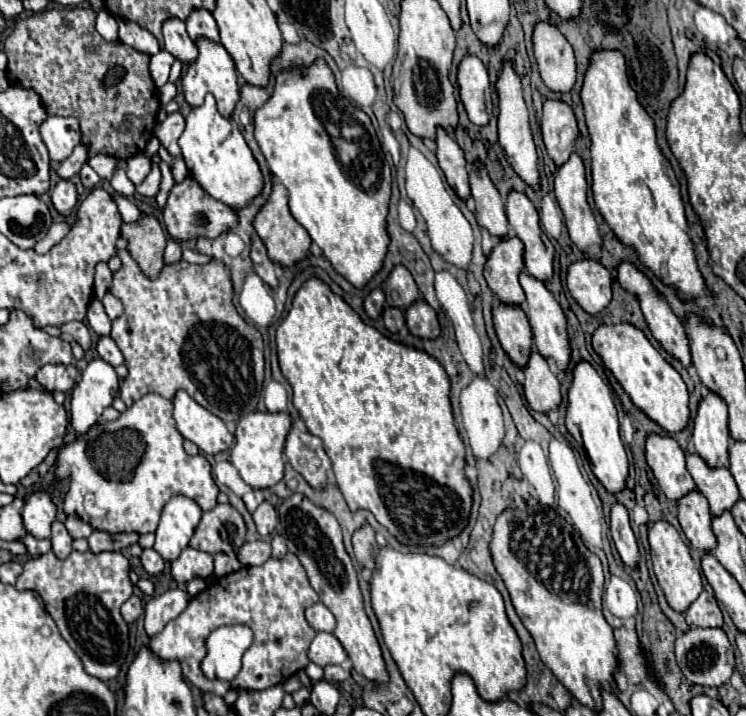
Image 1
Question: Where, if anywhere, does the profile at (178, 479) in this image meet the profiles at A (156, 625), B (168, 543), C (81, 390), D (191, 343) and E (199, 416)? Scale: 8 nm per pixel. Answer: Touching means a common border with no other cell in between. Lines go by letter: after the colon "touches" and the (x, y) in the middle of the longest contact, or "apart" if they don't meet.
A: apart
B: touches (173, 496)
C: touches (90, 429)
D: touches (146, 394)
E: touches (175, 422)

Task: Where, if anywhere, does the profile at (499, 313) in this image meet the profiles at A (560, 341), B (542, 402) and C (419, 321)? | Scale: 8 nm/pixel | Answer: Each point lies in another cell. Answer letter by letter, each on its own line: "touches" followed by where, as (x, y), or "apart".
A: touches (529, 326)
B: touches (528, 358)
C: apart

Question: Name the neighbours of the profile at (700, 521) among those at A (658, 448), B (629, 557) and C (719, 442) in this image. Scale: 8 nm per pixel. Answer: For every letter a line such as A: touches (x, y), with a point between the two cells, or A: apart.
A: touches (684, 494)
B: apart
C: apart

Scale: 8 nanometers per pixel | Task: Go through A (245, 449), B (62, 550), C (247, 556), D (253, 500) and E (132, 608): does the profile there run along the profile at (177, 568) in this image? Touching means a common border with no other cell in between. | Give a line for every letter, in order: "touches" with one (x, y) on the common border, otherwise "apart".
A: apart
B: apart
C: apart
D: apart
E: apart

